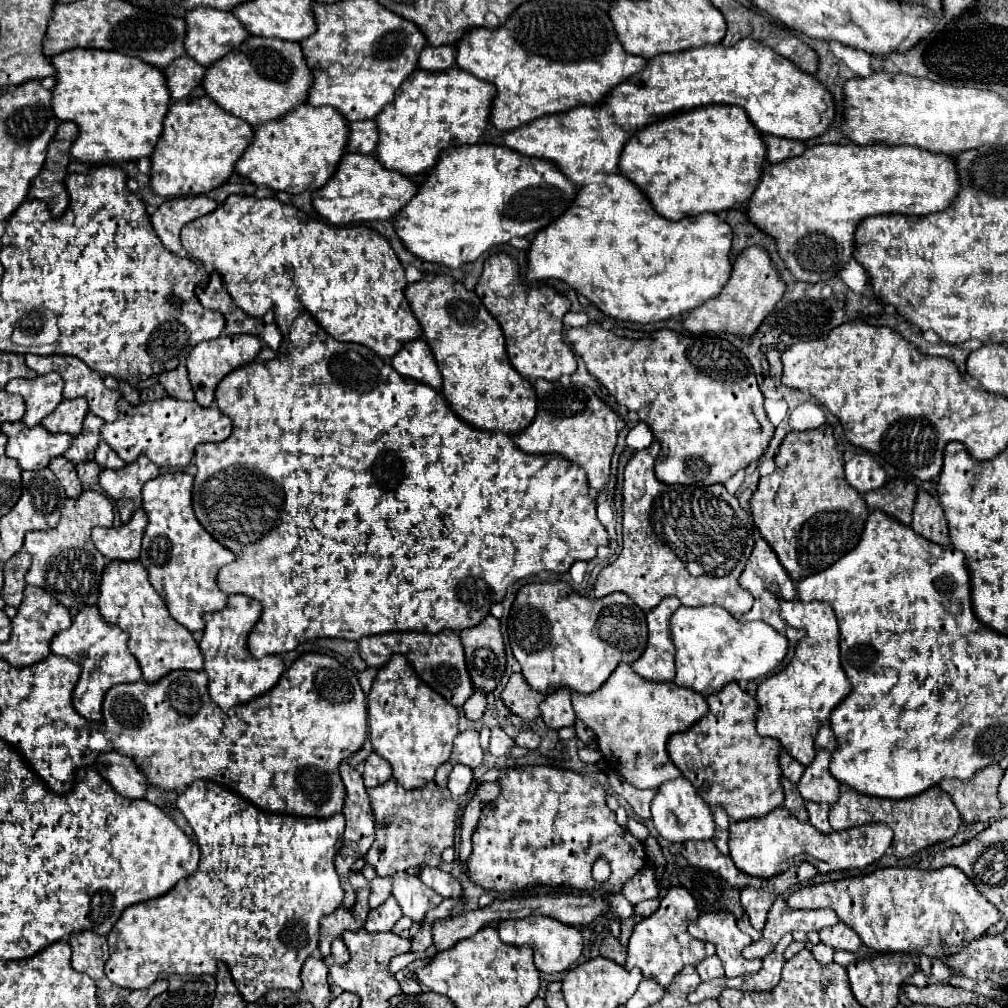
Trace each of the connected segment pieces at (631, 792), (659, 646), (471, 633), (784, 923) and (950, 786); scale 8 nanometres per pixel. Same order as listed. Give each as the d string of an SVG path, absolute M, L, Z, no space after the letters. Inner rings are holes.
M609 772L609 782L613 790L627 800L627 804L641 820L651 818L651 800L655 796L655 790L635 790L629 782L623 782L623 778L619 778L619 774L615 772Z
M673 596L663 598L659 606L655 606L647 614L649 624L649 640L647 648L639 660L631 664L631 668L643 676L645 680L653 682L671 682L675 676L675 646L671 640L669 620L673 612L681 606L681 602Z
M489 614L479 626L463 630L459 638L465 648L465 662L473 690L481 690L483 694L493 692L505 674L507 662L499 620Z
M779 896L769 914L767 914L767 924L763 928L763 938L759 942L753 942L751 946L747 946L747 950L743 950L743 956L747 960L751 958L759 958L763 960L767 954L771 954L777 946L777 942L787 934L787 932L795 932L795 930L803 930L803 932L813 932L813 930L821 930L827 926L835 926L839 922L837 914L833 910L791 910L785 904L785 898Z
M991 764L979 770L973 780L945 778L939 782L939 786L951 796L965 822L989 822L995 820L1001 810L1001 802L997 798L1001 776L1001 766Z

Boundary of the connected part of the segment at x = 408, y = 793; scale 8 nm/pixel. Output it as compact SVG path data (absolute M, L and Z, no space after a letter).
M445 762L437 770L435 778L423 788L405 790L391 778L383 786L367 790L375 814L377 836L365 854L365 864L373 866L377 876L391 876L399 870L407 870L409 866L439 866L441 852L457 844L459 812L473 800L475 786L471 786L467 794L453 798L447 788L451 768L451 762Z

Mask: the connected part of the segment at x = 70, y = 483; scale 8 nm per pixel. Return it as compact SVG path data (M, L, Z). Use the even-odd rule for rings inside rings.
M57 456L49 462L49 470L57 476L57 480L61 482L61 486L65 488L65 494L69 498L79 498L79 494L83 492L83 486L77 478L77 470L75 470L75 464L65 460L63 456Z

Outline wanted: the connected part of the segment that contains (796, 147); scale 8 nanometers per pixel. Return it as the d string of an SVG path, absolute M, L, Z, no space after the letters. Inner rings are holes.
M761 136L763 142L767 144L767 162L783 162L787 156L799 156L801 150L805 148L803 142L795 140L785 140L779 136Z

